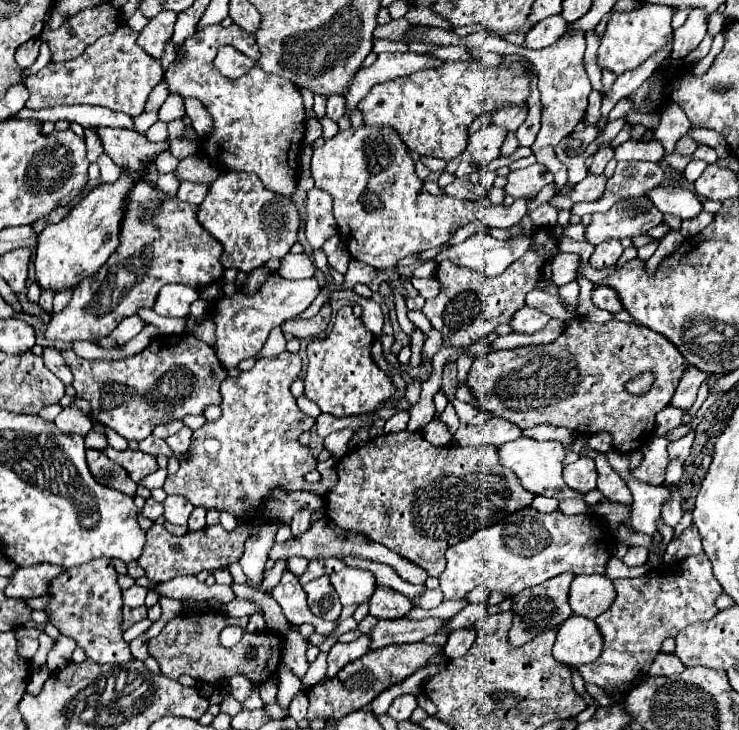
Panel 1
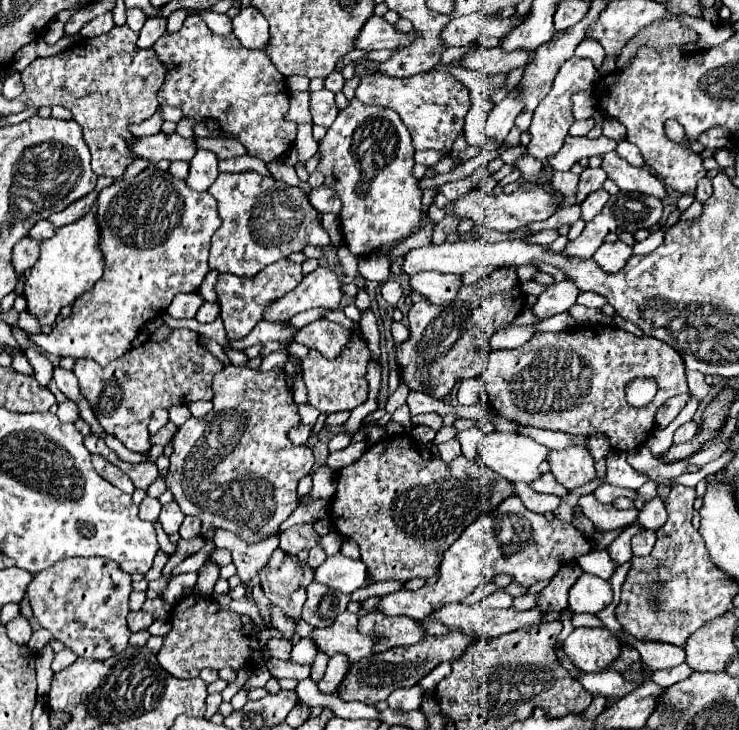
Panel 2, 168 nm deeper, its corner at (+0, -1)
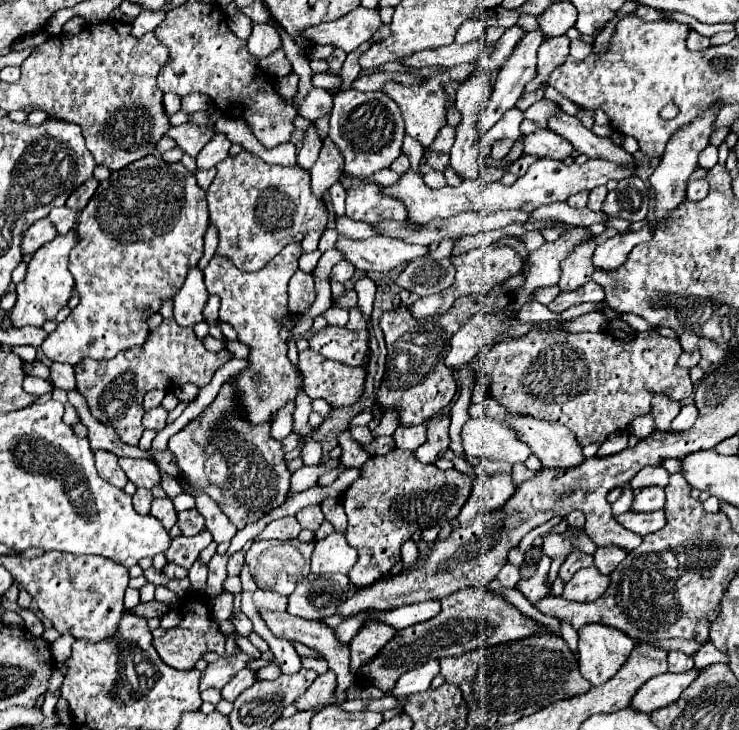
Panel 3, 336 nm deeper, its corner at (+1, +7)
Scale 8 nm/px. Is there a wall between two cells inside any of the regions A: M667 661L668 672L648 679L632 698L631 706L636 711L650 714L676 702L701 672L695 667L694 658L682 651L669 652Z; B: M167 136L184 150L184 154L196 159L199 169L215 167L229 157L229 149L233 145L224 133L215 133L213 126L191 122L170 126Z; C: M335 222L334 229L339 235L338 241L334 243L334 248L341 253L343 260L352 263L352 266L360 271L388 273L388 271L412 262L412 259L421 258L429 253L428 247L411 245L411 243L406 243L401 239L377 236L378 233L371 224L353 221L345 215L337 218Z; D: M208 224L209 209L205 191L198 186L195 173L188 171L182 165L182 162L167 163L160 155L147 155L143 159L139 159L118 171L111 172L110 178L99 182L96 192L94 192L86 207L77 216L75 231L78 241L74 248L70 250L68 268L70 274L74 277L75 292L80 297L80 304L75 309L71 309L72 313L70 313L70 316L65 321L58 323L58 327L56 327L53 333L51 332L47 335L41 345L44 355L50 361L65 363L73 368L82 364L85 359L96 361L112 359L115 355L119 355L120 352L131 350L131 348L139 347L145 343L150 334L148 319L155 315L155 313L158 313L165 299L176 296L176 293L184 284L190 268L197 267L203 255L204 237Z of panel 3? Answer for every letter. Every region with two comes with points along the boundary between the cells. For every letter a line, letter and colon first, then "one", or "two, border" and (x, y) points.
A: two, border (694, 665), (692, 668), (682, 672), (668, 672)
B: two, border (216, 133), (197, 153), (195, 158)
C: two, border (339, 234), (345, 234), (351, 238), (376, 236)
D: one

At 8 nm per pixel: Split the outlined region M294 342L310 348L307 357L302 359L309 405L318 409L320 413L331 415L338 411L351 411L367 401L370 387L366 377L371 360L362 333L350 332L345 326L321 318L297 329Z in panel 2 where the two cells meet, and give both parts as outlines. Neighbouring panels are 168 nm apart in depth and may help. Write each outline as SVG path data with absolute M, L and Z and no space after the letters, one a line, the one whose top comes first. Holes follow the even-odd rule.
M326 318L308 323L296 330L294 342L320 351L328 359L337 358L344 350L352 332Z
M359 331L352 332L344 350L337 358L328 359L320 351L309 350L307 357L302 359L303 379L307 387L309 405L318 409L320 413L331 415L338 411L351 411L367 401L369 395L368 365L370 351L367 342Z

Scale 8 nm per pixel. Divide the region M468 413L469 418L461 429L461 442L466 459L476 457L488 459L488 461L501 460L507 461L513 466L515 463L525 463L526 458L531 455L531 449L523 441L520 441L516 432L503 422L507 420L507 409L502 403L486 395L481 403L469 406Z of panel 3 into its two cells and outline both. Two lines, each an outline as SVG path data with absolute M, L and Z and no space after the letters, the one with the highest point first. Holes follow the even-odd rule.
M486 395L481 403L469 406L468 413L471 417L487 415L489 418L495 419L496 421L503 422L507 420L506 407L489 395Z
M487 415L469 416L461 429L461 442L466 459L501 460L514 466L515 463L524 464L531 455L530 447L520 441L515 431Z

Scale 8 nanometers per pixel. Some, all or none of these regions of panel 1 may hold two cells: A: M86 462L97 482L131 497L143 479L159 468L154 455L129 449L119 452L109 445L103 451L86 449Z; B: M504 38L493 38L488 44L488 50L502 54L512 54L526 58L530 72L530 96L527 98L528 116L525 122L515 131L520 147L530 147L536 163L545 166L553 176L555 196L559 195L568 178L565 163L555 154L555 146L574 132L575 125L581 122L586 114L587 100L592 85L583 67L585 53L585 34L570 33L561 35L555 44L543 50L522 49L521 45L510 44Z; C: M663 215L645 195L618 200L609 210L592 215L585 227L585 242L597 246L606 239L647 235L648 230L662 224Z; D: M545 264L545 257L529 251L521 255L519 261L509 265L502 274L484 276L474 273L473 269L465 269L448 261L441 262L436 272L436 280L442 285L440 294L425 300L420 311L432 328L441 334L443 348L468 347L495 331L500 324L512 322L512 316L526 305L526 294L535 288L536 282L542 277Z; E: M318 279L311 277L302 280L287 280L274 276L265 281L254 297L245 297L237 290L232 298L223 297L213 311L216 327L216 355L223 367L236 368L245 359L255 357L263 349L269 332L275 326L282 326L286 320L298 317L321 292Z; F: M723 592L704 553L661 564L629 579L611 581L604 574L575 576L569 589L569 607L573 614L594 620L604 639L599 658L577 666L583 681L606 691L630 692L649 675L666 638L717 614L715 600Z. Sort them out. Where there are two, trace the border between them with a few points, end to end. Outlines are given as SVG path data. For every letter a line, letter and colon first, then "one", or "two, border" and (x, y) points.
A: two, border (101, 451), (120, 465), (138, 484)
B: two, border (529, 67), (538, 80), (537, 90), (540, 93), (542, 107), (540, 126), (530, 147)
C: one
D: one
E: one
F: two, border (613, 581), (615, 597), (608, 608), (595, 620)

